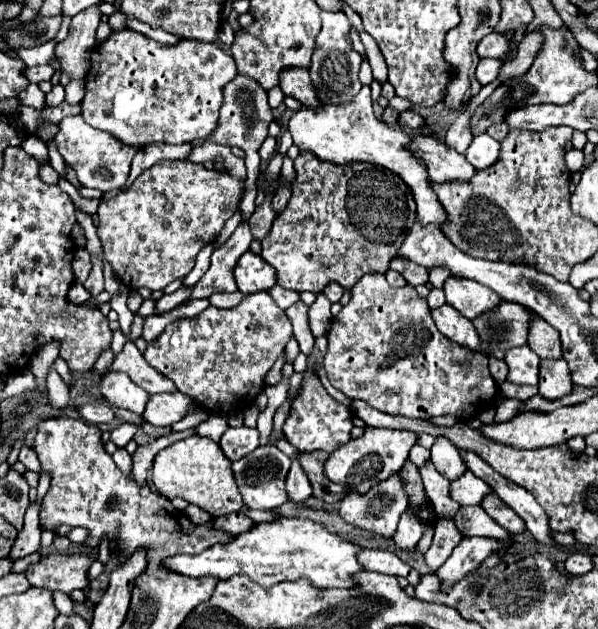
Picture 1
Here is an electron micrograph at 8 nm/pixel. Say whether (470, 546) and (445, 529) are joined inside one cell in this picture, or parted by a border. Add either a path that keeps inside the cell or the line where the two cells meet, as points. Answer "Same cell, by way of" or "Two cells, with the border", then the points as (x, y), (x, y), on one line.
Two cells, with the border (436, 574), (436, 571), (448, 560), (448, 557), (456, 548), (456, 545), (462, 541), (463, 537)

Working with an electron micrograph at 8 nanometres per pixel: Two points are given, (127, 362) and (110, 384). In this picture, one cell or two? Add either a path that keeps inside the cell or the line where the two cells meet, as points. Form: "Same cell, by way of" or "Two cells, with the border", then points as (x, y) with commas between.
Two cells, with the border (109, 371), (126, 373), (136, 385), (142, 387), (149, 394)

